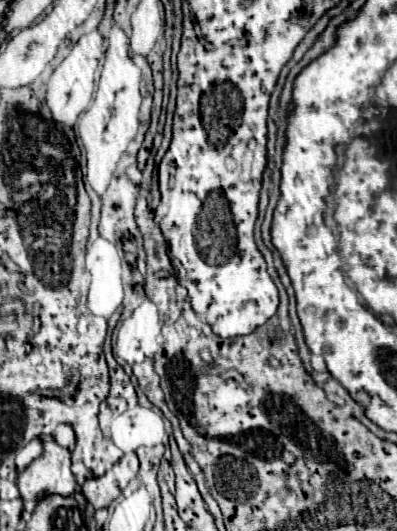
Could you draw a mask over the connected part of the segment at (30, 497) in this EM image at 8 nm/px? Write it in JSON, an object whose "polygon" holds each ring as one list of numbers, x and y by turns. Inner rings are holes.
{"polygon":[[52,438,44,440,44,456,18,474,18,490,26,514,32,514,38,500,48,494,74,494,76,478,70,470,70,450]]}

